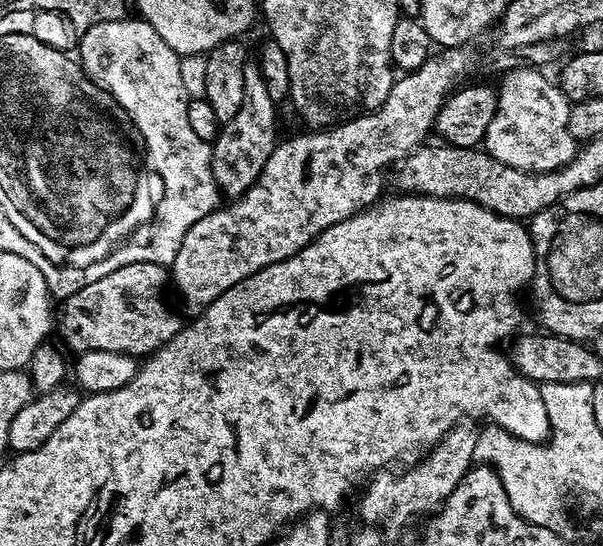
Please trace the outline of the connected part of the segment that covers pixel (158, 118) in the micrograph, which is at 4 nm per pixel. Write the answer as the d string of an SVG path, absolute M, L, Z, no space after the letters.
M137 16L97 23L79 38L79 61L86 76L110 94L133 121L141 133L144 153L149 153L153 161L151 169L163 178L163 200L158 204L161 207L161 219L158 220L161 238L152 238L146 233L138 242L126 241L125 254L114 249L112 253L121 258L121 265L150 262L172 267L175 252L179 252L179 244L183 244L183 236L187 236L191 224L203 220L203 216L219 205L212 145L199 140L187 121L190 98L179 76L181 59L182 55L163 44L163 36L159 36L149 22L142 22Z

